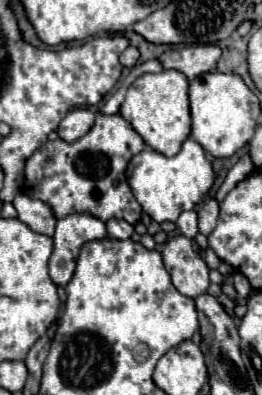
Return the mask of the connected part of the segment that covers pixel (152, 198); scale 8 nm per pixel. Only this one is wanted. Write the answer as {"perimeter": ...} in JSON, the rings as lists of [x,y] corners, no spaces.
{"perimeter":[[[192,137],[182,143],[180,153],[174,157],[164,157],[162,153],[146,147],[142,153],[132,157],[126,175],[134,197],[142,209],[158,223],[176,221],[182,211],[196,209],[214,185],[214,171],[206,157],[206,151]]]}

